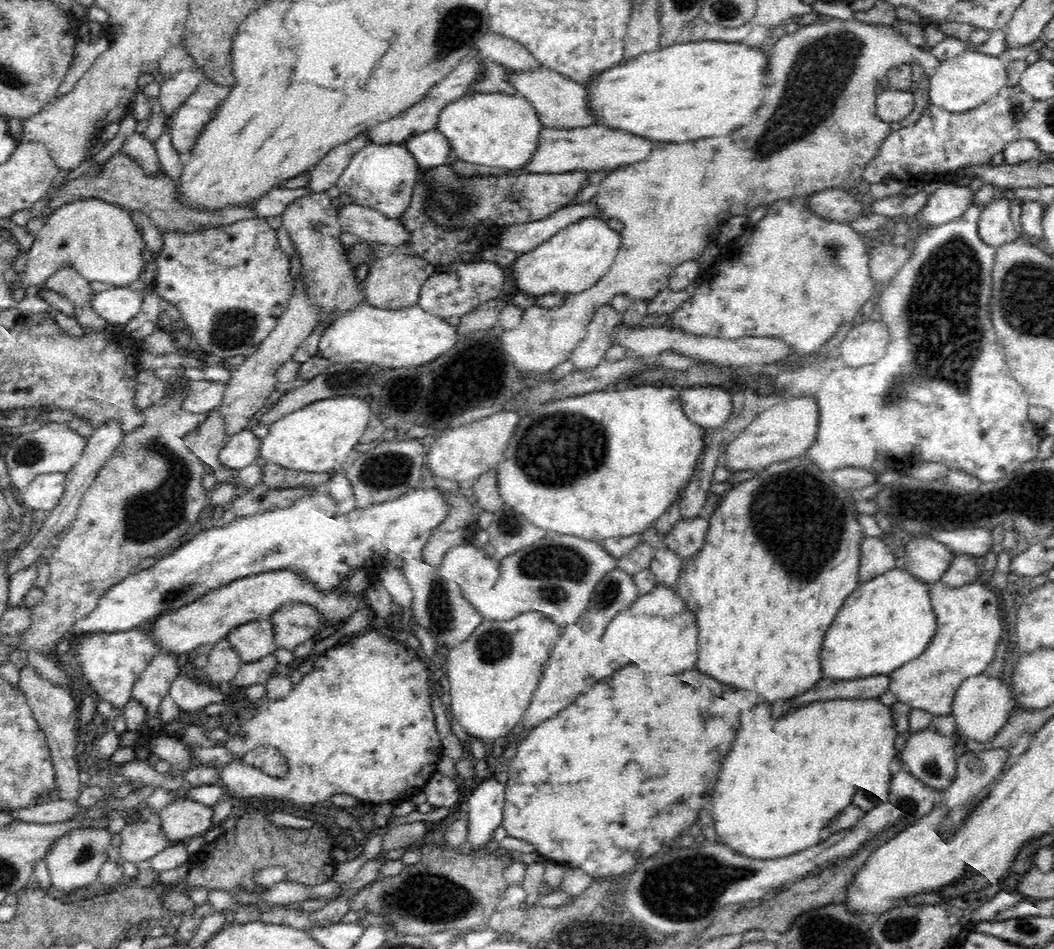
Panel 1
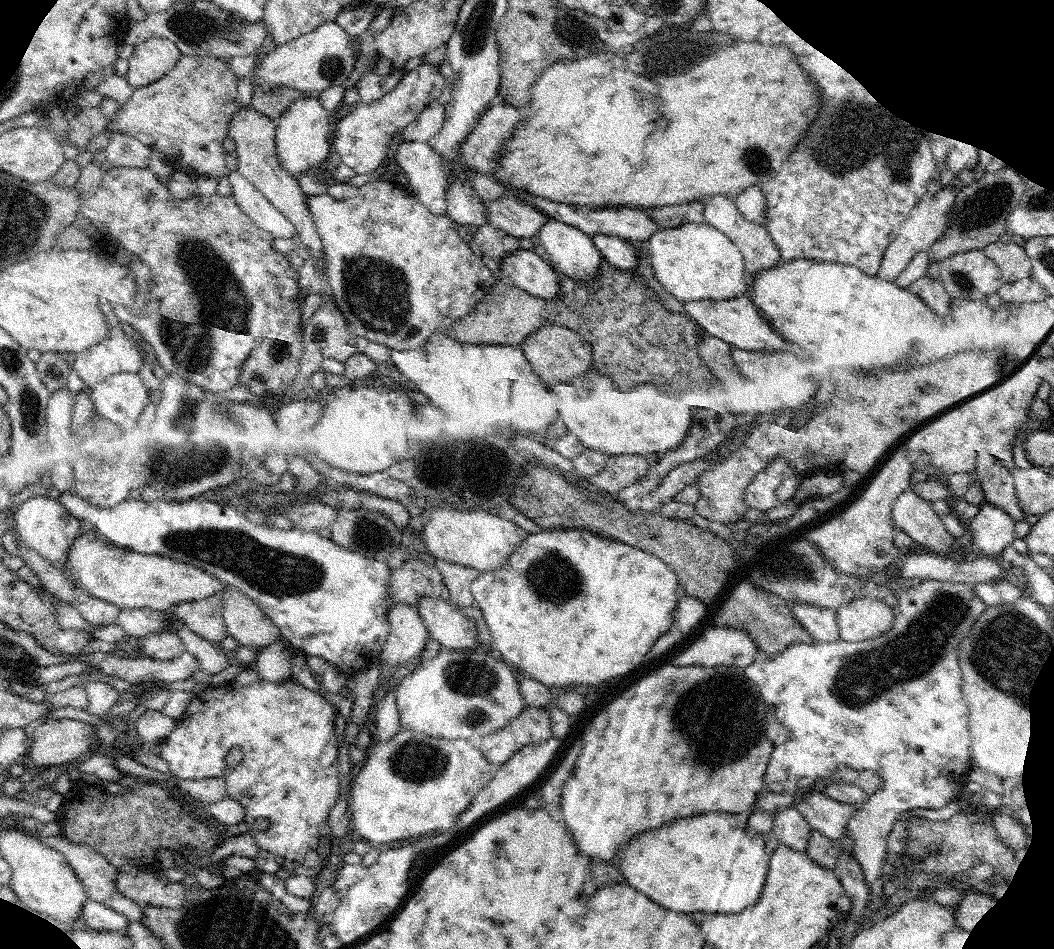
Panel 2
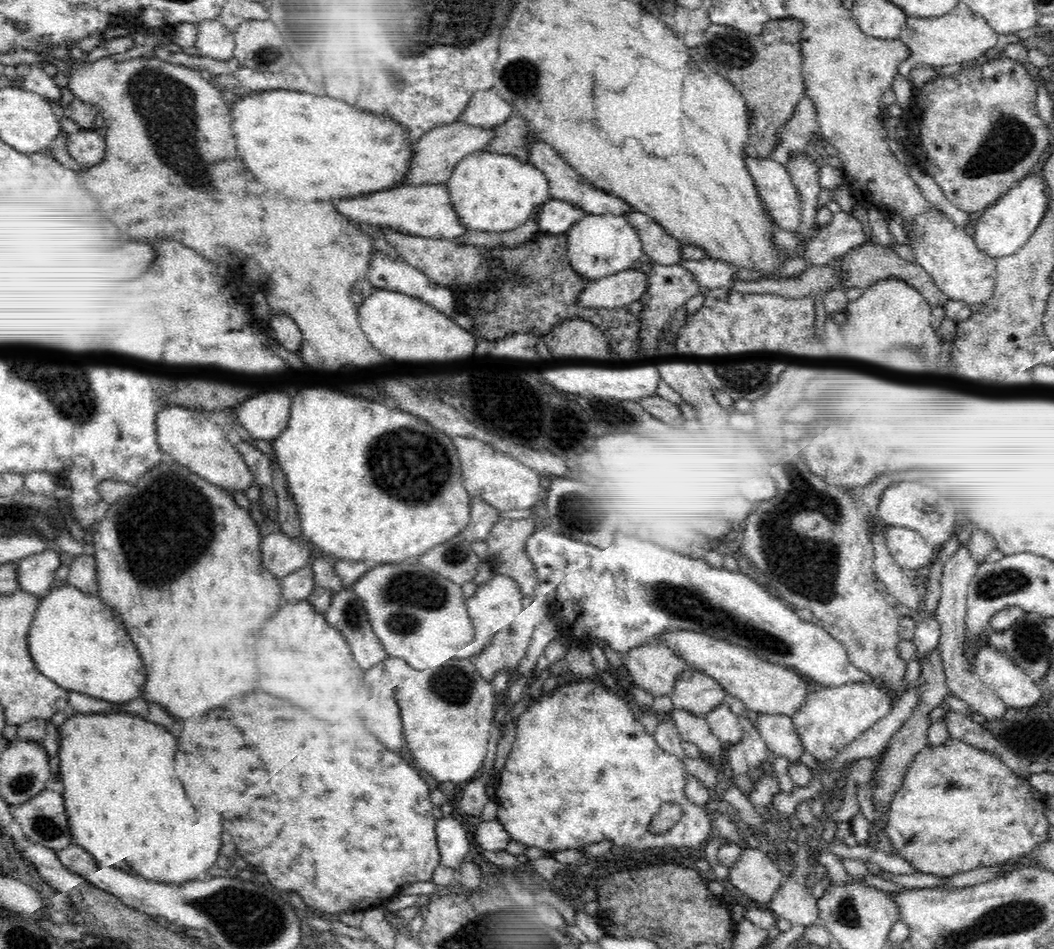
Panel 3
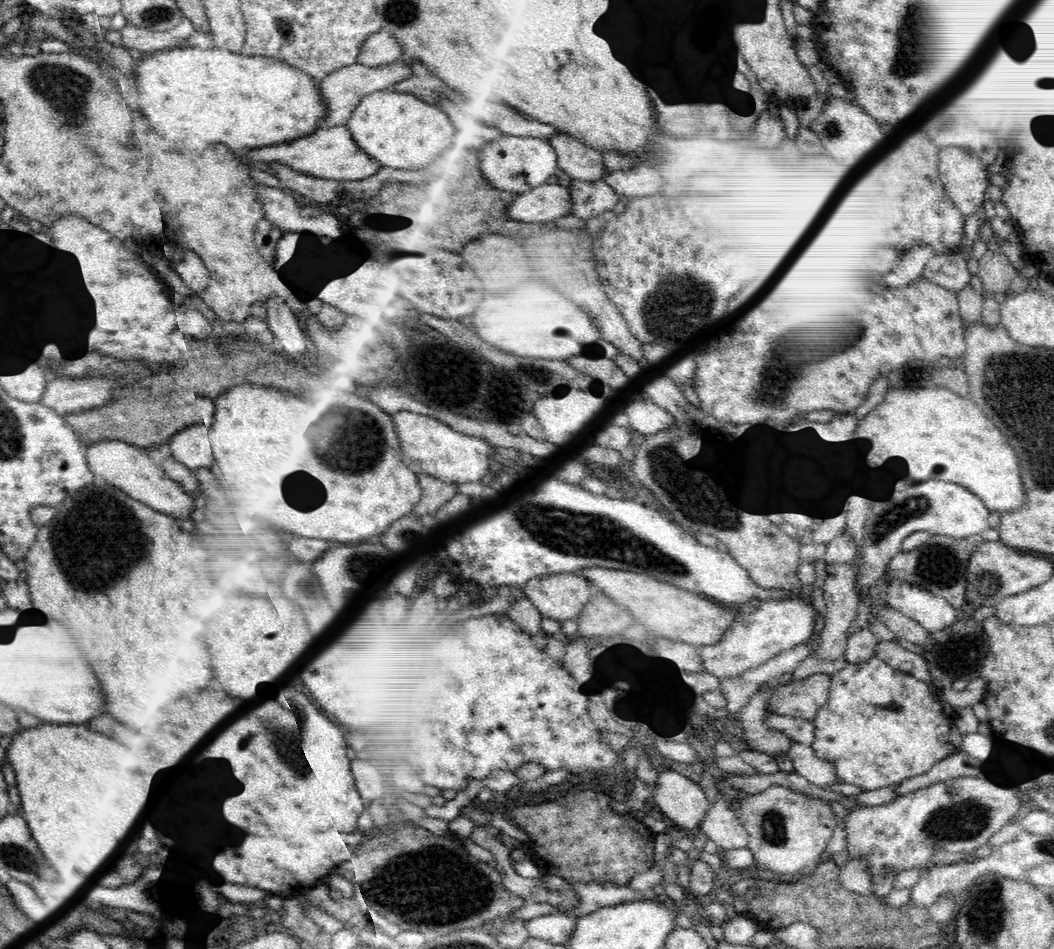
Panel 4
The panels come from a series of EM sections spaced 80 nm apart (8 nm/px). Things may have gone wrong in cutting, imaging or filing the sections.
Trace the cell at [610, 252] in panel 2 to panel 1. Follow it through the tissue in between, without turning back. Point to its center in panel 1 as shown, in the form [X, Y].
[429, 149]

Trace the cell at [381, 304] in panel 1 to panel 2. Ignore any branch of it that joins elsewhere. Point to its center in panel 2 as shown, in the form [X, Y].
[555, 353]

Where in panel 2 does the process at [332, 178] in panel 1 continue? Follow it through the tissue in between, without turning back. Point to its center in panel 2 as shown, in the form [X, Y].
[519, 219]

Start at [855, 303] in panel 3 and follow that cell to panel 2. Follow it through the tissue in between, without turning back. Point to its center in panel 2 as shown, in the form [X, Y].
[300, 143]

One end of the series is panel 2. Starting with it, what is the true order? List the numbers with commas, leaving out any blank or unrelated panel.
2, 4, 3, 1

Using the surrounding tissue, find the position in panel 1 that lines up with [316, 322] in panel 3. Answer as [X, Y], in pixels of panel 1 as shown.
[660, 257]

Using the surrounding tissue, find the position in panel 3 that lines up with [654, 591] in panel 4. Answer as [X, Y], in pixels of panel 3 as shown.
[750, 663]

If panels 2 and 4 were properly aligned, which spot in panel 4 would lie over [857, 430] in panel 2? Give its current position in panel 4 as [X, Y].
[169, 181]

